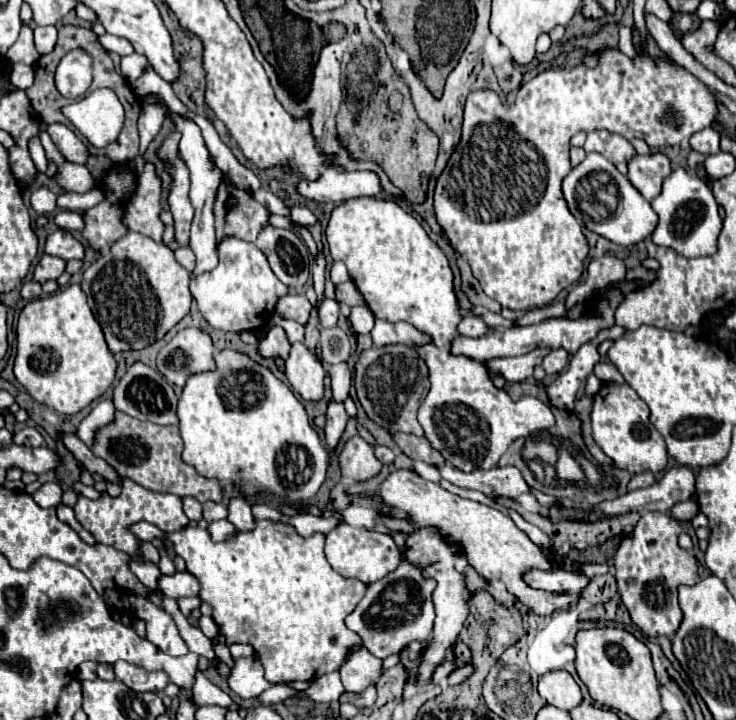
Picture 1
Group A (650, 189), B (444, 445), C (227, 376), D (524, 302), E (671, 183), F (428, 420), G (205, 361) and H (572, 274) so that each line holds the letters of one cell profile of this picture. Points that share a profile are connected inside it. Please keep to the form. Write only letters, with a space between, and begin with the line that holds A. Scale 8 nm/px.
A
B F
C
D H
E
G

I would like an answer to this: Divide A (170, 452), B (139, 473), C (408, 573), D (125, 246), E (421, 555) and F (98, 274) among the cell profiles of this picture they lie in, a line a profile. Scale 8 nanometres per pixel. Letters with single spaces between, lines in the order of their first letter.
A B
C
D F
E

